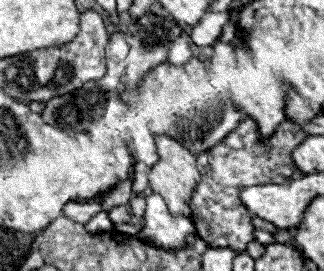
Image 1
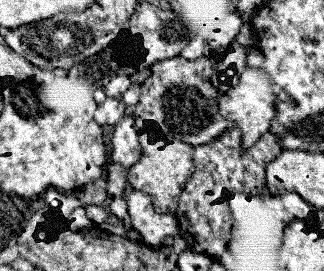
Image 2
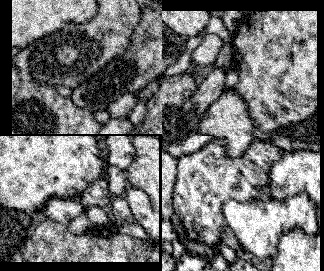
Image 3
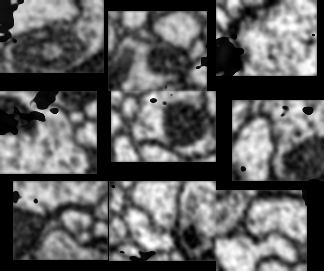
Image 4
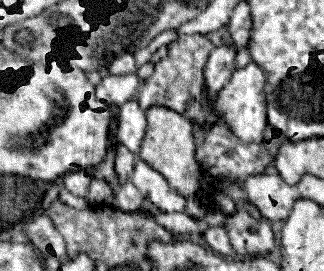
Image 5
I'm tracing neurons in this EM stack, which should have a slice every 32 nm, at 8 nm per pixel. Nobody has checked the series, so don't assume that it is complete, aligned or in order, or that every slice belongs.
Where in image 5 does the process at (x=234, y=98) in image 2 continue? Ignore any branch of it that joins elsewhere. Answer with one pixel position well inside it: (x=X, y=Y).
(x=241, y=105)

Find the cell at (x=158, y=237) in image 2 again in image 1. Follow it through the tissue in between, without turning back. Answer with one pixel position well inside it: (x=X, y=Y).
(x=167, y=232)

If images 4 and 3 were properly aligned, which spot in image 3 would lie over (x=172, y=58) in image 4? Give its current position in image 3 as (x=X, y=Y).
(x=175, y=43)

